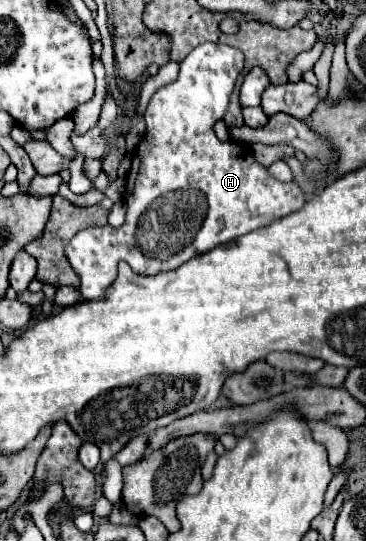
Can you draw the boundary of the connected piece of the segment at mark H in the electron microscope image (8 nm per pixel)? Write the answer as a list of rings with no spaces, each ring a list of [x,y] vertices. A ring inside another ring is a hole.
[[[202,43],[186,55],[178,79],[152,95],[144,115],[146,135],[126,177],[124,225],[118,229],[104,225],[78,231],[66,247],[66,257],[80,275],[84,299],[102,299],[106,295],[106,289],[118,277],[120,259],[138,275],[174,271],[198,253],[266,227],[306,203],[298,183],[276,181],[240,143],[224,143],[212,131],[212,125],[226,113],[242,65],[242,51],[220,43]],[[194,213],[200,219],[192,223],[192,229],[186,229],[184,217]]]

